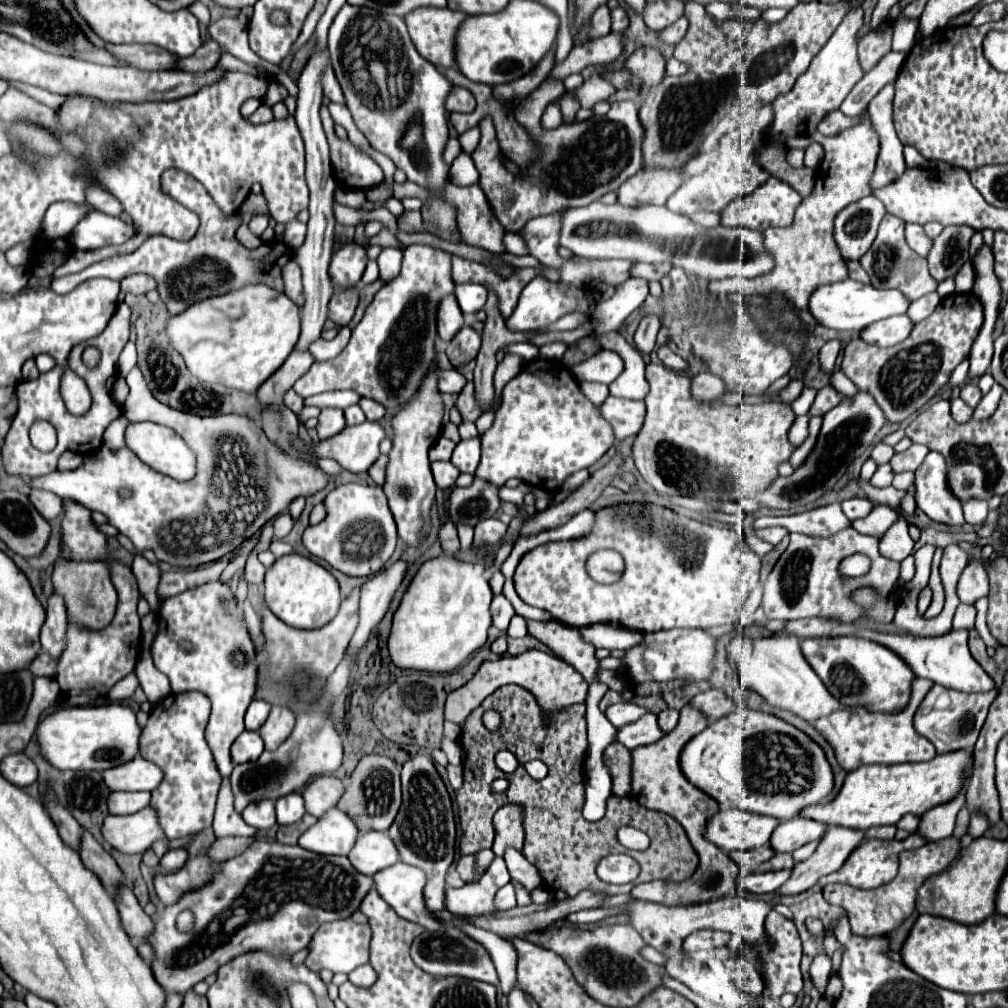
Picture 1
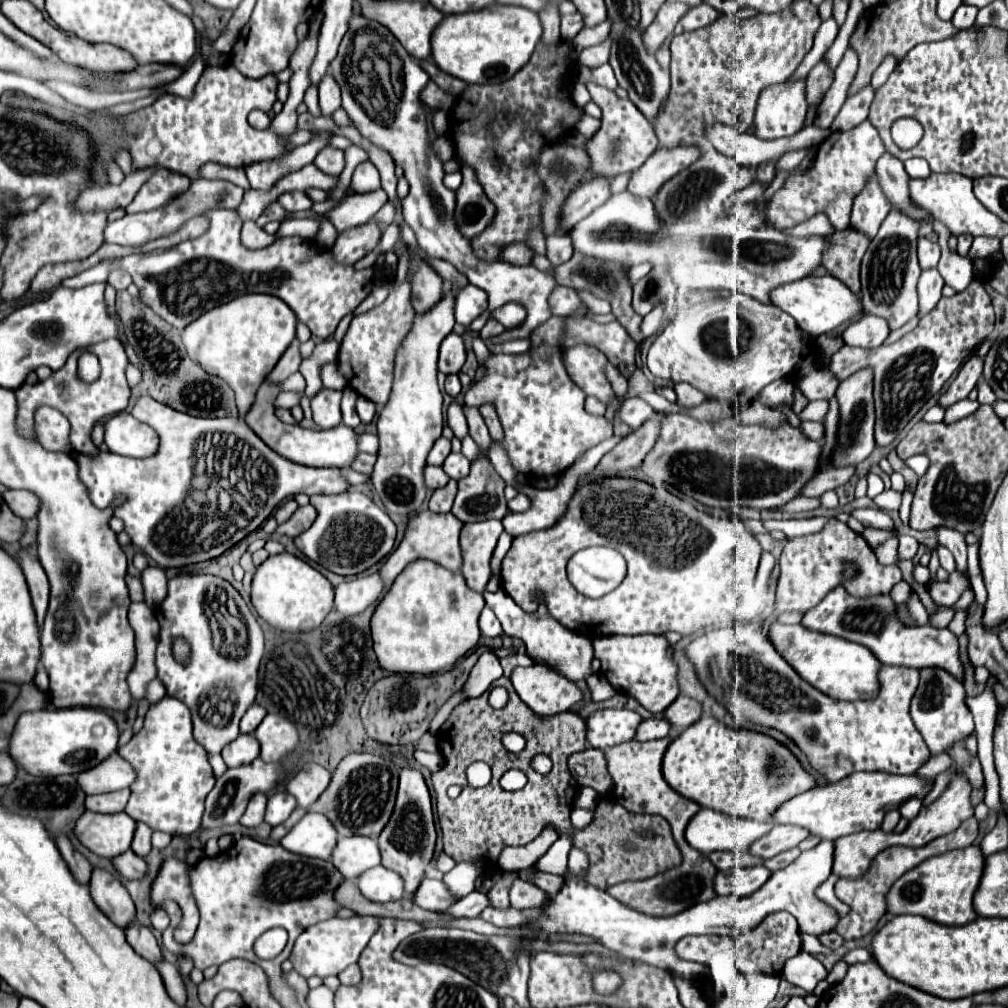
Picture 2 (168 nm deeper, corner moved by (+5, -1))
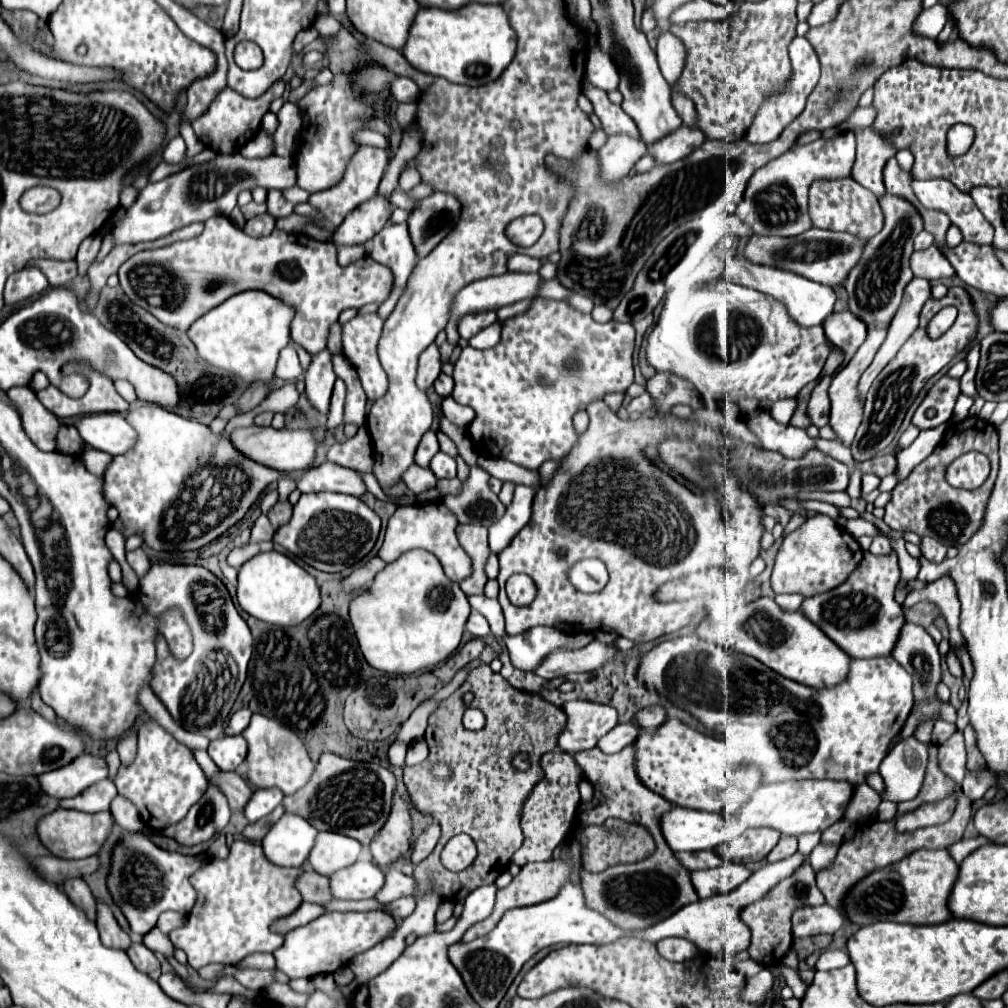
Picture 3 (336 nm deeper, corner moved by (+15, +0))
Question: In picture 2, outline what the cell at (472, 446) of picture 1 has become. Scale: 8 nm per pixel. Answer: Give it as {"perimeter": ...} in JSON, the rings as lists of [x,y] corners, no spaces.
{"perimeter":[[[450,453],[448,457],[446,457],[446,461],[444,461],[444,471],[446,471],[446,475],[450,477],[450,479],[464,479],[466,475],[468,475],[468,471],[470,471],[470,461],[462,455],[462,453]]]}

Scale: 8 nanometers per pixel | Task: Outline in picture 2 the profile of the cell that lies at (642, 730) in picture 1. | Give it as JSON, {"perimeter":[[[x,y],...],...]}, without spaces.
{"perimeter":[[[602,709],[586,719],[588,745],[594,749],[608,749],[624,741],[632,741],[642,717],[630,709]]]}

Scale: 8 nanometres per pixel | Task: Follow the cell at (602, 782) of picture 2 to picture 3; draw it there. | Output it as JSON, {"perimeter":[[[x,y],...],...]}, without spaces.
{"perimeter":[[[560,748],[552,750],[546,756],[542,756],[542,768],[544,768],[546,778],[532,790],[530,800],[526,800],[524,804],[524,812],[522,812],[524,844],[512,854],[512,862],[516,866],[524,866],[528,862],[538,862],[538,860],[550,860],[552,850],[558,844],[562,844],[568,832],[572,830],[574,814],[580,804],[578,784],[584,780],[584,774],[572,754]]]}

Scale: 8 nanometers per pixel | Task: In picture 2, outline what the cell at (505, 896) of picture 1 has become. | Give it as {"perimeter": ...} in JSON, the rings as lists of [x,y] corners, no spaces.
{"perimeter":[[[472,891],[470,895],[462,897],[458,901],[458,907],[450,907],[444,911],[438,911],[440,915],[450,915],[450,917],[478,917],[482,909],[488,907],[488,897],[484,897],[482,891]]]}

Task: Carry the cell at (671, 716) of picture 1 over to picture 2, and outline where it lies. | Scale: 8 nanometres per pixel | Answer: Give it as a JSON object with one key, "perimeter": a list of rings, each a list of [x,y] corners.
{"perimeter":[[[652,717],[652,719],[646,719],[638,725],[638,733],[634,739],[650,741],[650,739],[662,739],[668,735],[670,735],[670,723],[662,717]]]}

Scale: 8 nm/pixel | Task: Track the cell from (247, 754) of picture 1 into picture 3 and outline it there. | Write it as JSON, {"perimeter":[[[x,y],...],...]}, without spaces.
{"perimeter":[[[222,736],[220,740],[212,740],[208,746],[210,758],[224,772],[236,770],[248,752],[248,744],[242,736]]]}

